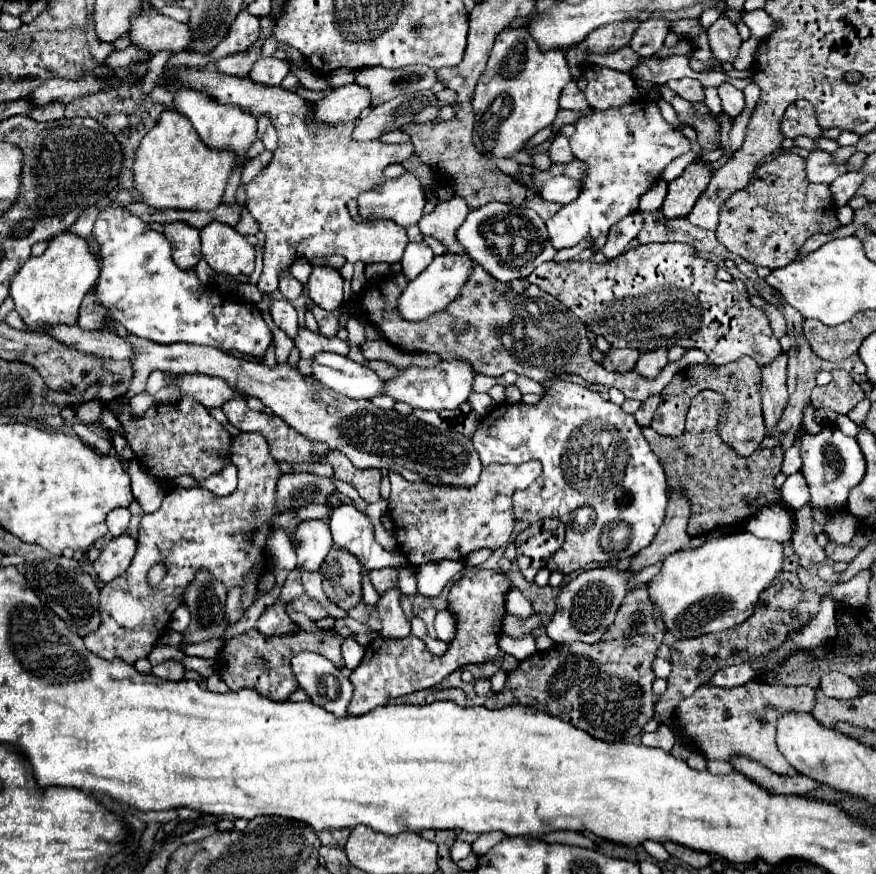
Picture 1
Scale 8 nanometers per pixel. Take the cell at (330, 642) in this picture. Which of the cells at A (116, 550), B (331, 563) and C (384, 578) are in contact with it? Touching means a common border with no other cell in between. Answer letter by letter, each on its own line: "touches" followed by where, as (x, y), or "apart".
A: apart
B: apart
C: apart

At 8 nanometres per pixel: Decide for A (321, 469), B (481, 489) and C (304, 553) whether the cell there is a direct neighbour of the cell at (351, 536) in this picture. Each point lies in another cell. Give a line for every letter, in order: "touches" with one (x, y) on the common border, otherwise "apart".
A: apart
B: touches (403, 554)
C: touches (330, 533)

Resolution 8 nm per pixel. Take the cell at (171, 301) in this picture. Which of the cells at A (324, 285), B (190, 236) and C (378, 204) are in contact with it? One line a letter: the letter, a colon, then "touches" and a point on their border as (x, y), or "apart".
A: apart
B: touches (172, 257)
C: apart

